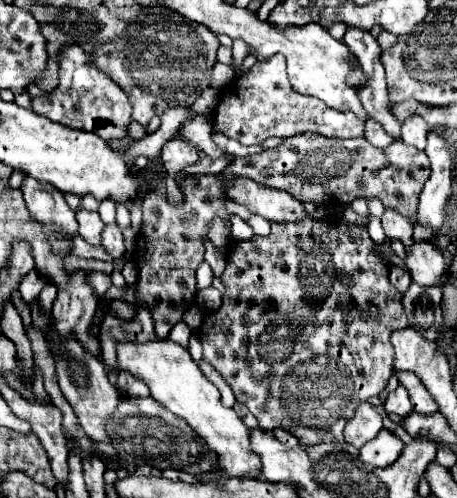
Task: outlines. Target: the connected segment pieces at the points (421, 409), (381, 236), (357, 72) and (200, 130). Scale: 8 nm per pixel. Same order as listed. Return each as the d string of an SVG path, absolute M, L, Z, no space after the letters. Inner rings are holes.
M397 372L397 380L401 386L407 388L415 412L419 414L437 412L437 404L433 402L429 392L425 392L425 386L421 384L421 380L417 380L417 376L413 376L413 372Z
M369 216L367 230L369 230L369 236L371 236L371 238L375 238L377 242L383 242L383 240L385 240L385 232L382 228L381 220L379 220L379 218Z
M355 66L355 68L349 72L347 84L349 84L351 88L363 88L363 86L367 86L367 82L369 82L369 76L361 70L361 66Z
M197 116L197 120L191 120L189 124L185 124L185 128L181 128L181 138L195 144L199 150L203 150L211 158L223 158L227 152L223 152L211 140L211 130L213 130L213 118L211 116Z

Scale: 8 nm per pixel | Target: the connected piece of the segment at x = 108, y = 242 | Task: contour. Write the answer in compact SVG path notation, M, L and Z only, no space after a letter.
M117 224L105 226L103 230L103 248L113 256L113 258L123 258L125 254L125 244L123 244L123 234Z

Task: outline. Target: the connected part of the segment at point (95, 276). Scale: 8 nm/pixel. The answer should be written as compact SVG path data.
M91 272L89 274L89 284L97 290L97 294L101 296L109 286L111 286L111 278L107 276L107 274L103 274L103 272Z

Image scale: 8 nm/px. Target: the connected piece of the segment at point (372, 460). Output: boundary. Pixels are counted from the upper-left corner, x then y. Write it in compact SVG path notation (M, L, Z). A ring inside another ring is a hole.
M381 428L381 432L369 442L365 444L365 448L361 448L361 462L363 464L371 464L375 468L385 468L385 466L391 466L403 452L403 440L387 430L387 428Z

